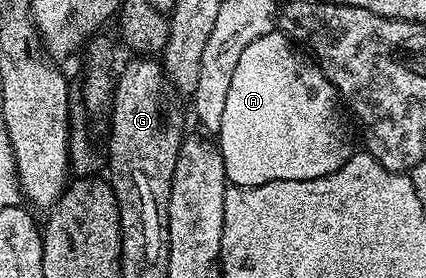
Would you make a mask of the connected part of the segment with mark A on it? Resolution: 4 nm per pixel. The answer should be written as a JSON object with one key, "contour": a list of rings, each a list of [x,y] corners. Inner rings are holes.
{"contour":[[[274,30],[255,38],[239,56],[239,66],[235,74],[231,74],[231,90],[227,92],[219,133],[225,179],[234,188],[254,188],[276,180],[323,178],[338,172],[355,154],[337,89],[320,67],[300,50],[284,31]]]}

